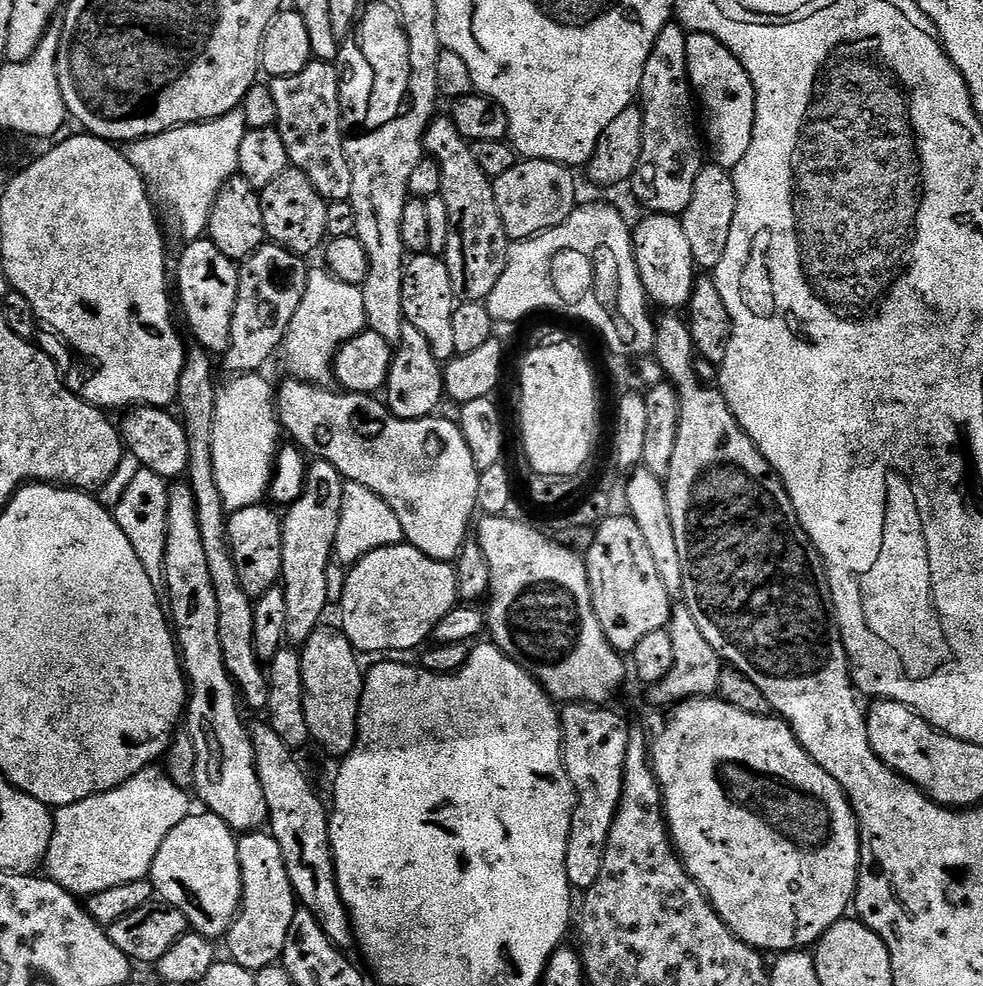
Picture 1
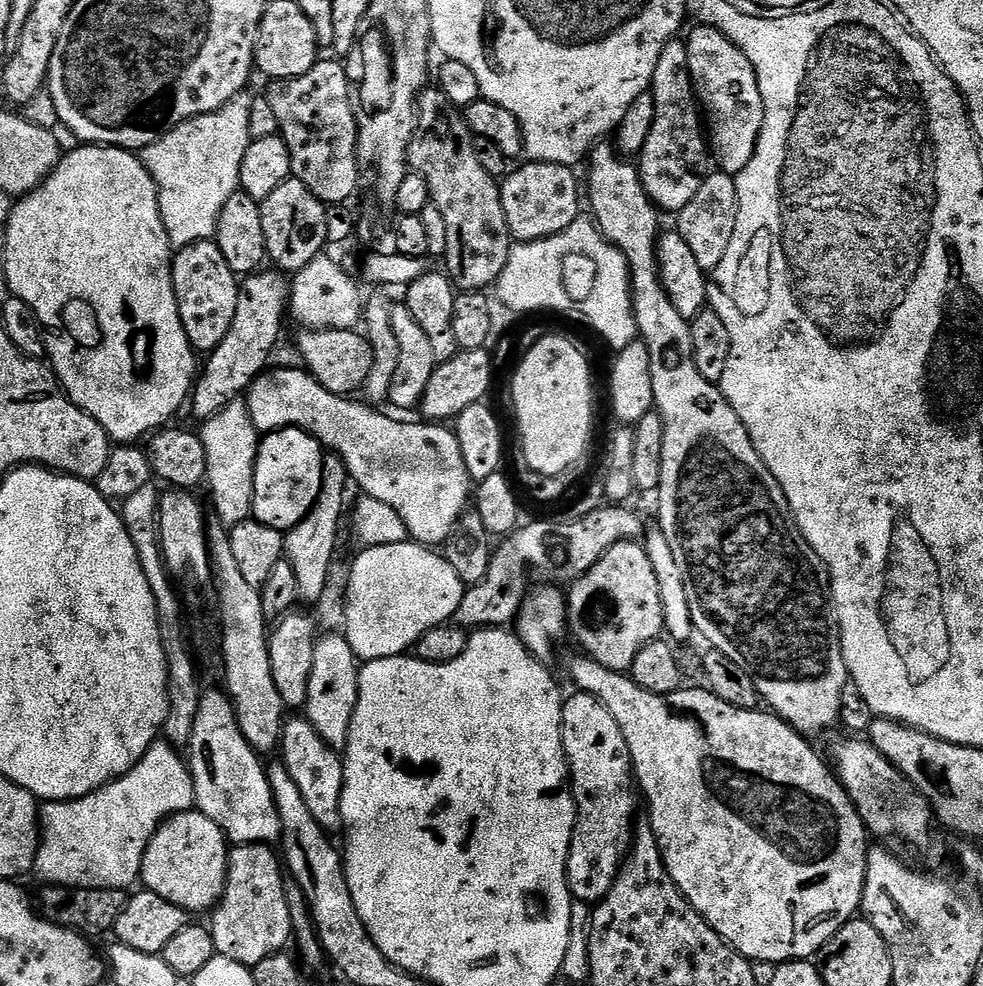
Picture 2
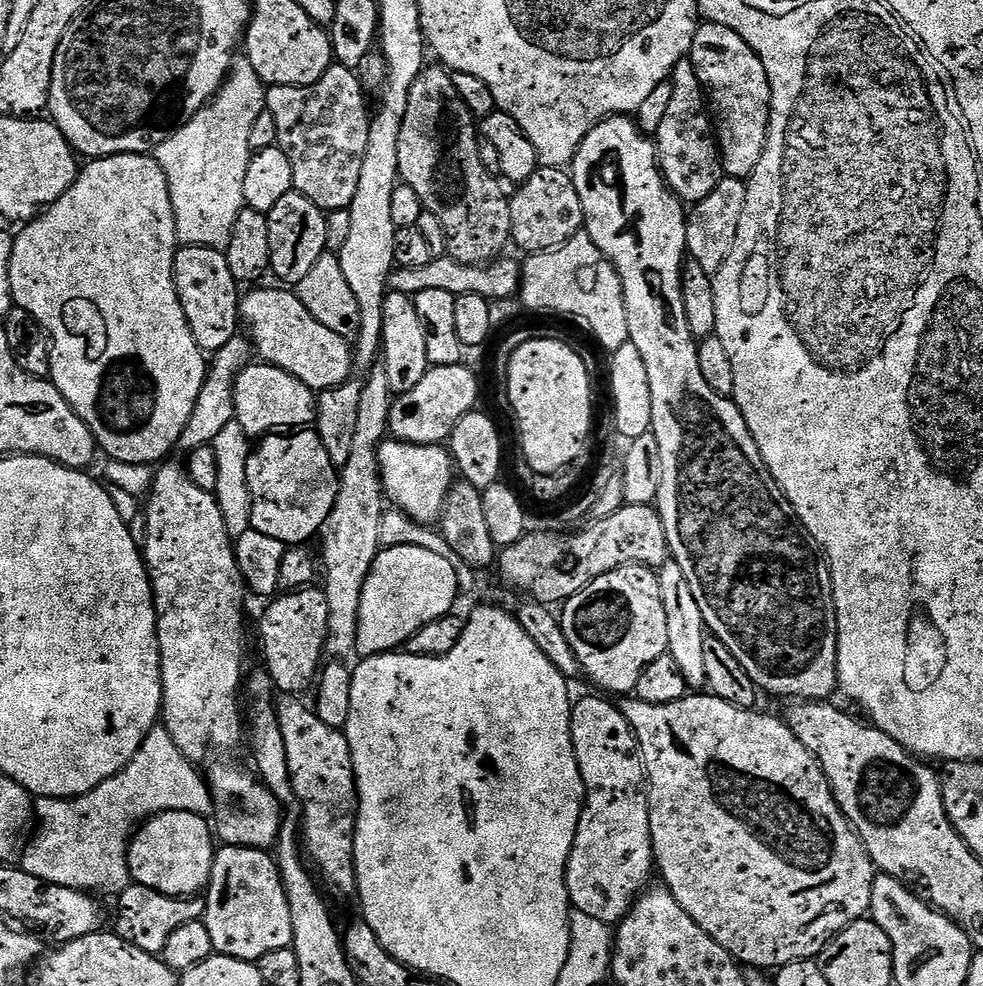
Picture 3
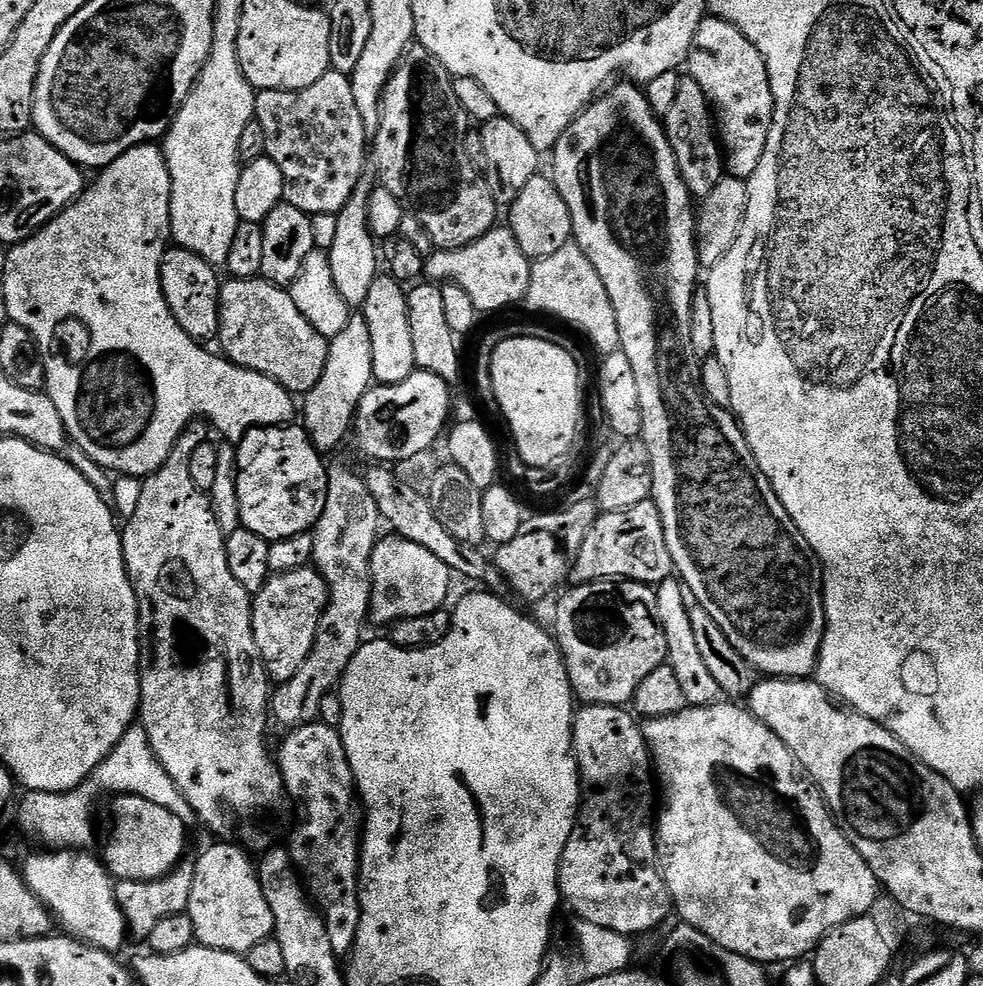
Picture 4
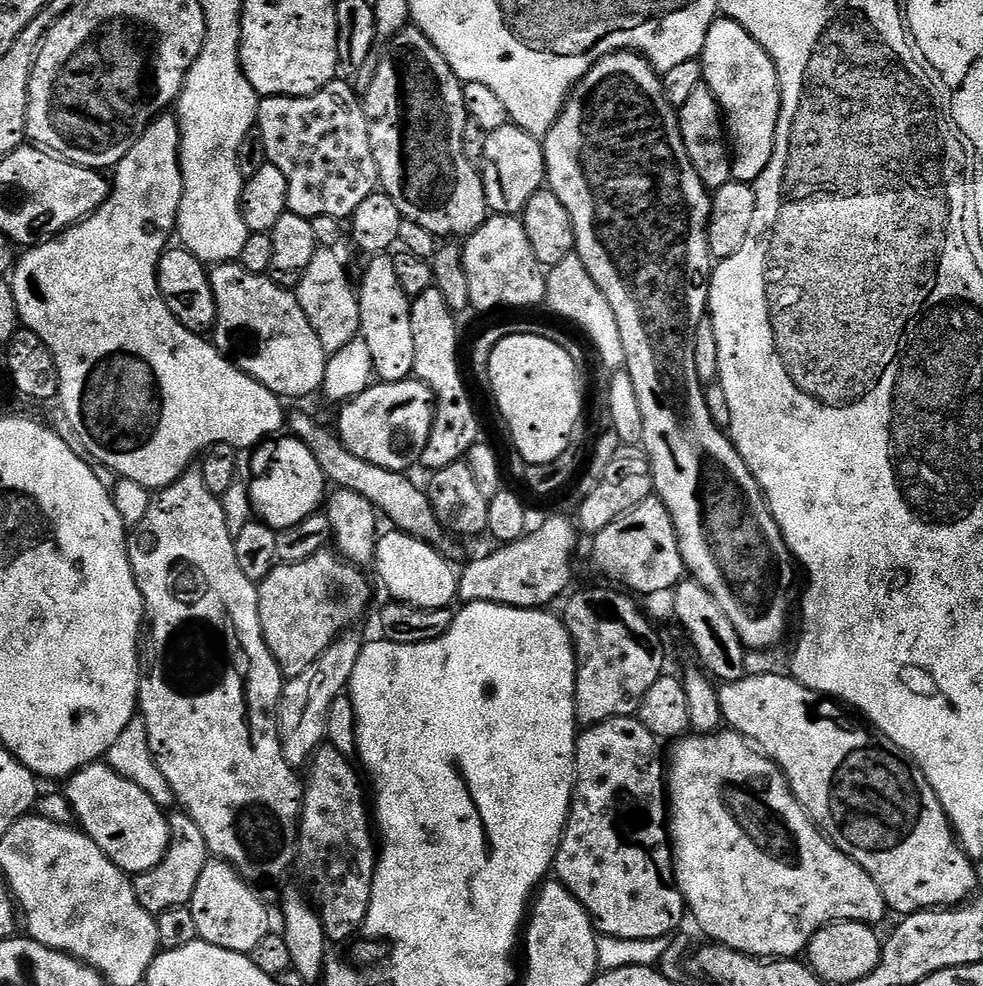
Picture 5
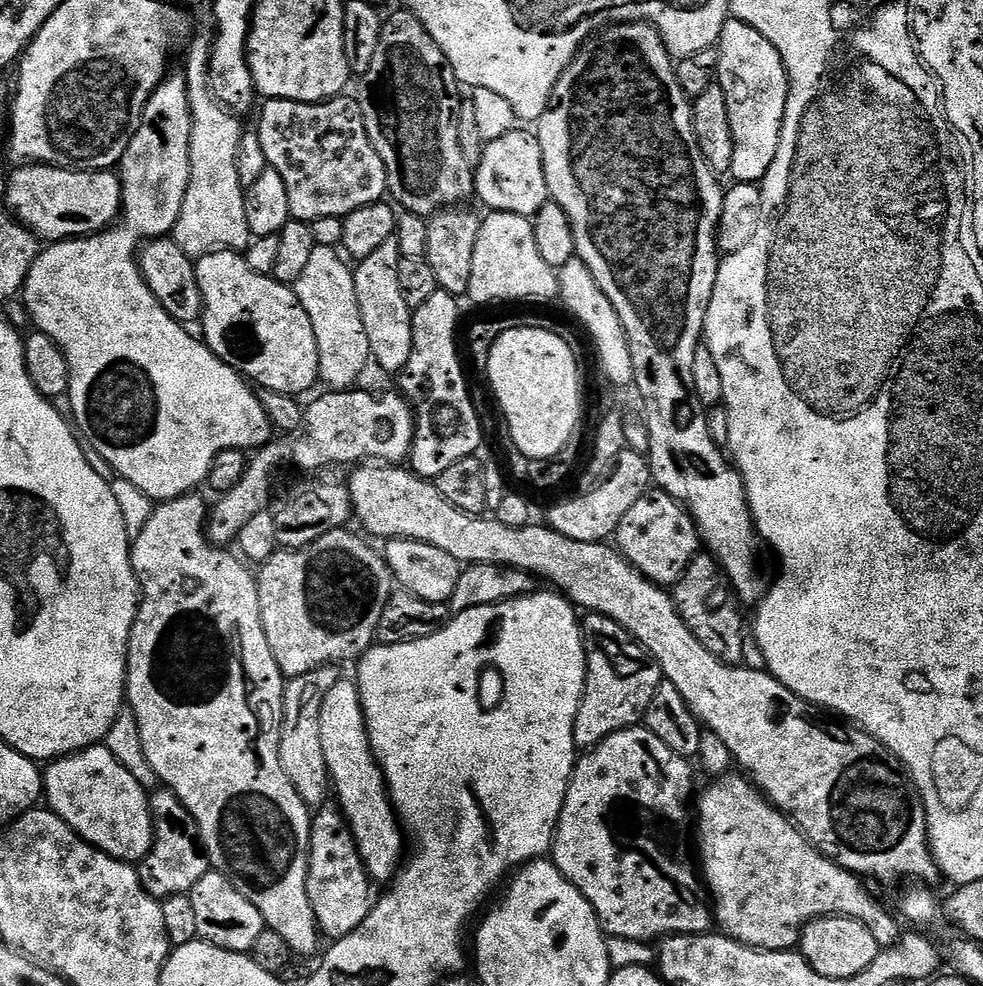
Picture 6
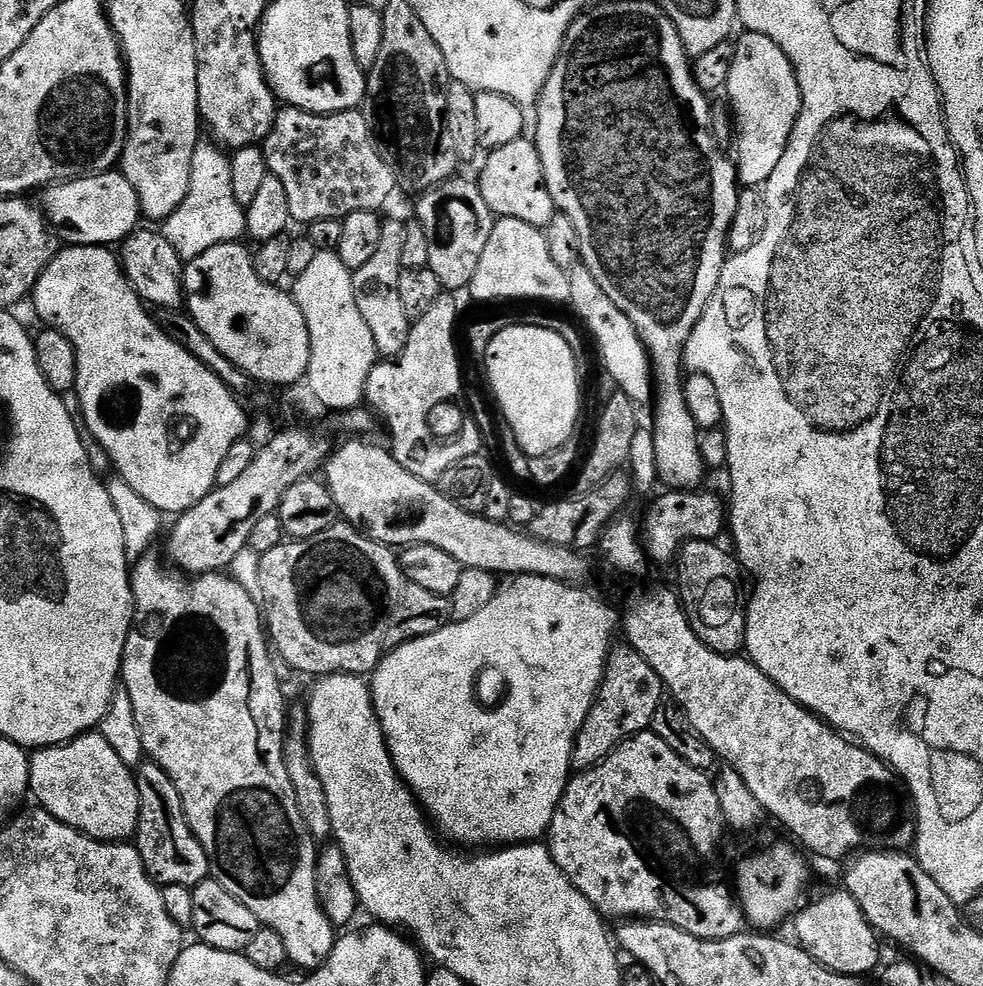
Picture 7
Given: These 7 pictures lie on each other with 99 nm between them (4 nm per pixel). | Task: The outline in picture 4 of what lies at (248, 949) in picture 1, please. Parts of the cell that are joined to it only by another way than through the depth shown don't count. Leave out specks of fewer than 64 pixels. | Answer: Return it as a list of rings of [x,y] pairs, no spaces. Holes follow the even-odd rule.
[[[236,842],[216,843],[220,844],[210,845],[200,856],[200,864],[198,863],[198,899],[195,901],[190,915],[196,927],[197,939],[203,947],[213,948],[219,952],[247,954],[259,944],[273,939],[276,931],[275,916],[272,913],[270,902],[267,900],[261,873],[258,868],[258,873],[256,873],[251,858],[244,853],[247,851]]]

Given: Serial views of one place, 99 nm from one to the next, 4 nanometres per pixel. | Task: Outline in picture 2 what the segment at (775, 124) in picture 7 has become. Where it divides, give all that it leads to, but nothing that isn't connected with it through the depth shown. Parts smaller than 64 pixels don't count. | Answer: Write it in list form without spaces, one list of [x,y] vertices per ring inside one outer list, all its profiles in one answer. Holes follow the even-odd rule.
[[[696,26],[686,36],[686,43],[692,86],[702,109],[711,159],[719,171],[736,177],[746,170],[750,158],[754,158],[764,121],[762,90],[758,90],[754,66],[750,66],[750,58],[746,58],[746,54],[742,54],[742,50],[715,26]]]

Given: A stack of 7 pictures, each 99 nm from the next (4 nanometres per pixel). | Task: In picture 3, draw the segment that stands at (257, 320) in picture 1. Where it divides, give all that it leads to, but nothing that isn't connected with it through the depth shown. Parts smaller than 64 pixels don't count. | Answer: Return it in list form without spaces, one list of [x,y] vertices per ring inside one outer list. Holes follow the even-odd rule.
[[[238,334],[222,346],[211,357],[208,376],[204,379],[202,390],[198,394],[198,402],[194,410],[190,410],[190,418],[180,435],[179,447],[191,454],[196,448],[211,445],[213,440],[222,434],[225,426],[230,426],[236,419],[236,377],[248,367],[253,359],[254,349],[243,335]]]

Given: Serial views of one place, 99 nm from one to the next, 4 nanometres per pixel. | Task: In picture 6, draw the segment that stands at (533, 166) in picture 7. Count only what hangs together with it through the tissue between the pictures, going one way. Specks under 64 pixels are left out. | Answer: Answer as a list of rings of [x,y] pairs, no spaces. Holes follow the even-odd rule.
[[[523,130],[510,134],[502,134],[502,138],[494,138],[483,145],[478,163],[475,165],[476,191],[475,199],[485,204],[485,209],[494,212],[509,212],[519,216],[533,217],[544,204],[549,203],[550,197],[546,186],[546,170],[544,169],[544,151],[540,145],[539,135]]]

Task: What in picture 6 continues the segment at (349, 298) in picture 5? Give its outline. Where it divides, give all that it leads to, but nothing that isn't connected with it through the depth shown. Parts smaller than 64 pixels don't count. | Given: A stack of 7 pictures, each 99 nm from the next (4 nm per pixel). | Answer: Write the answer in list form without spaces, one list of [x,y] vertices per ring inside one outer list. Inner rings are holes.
[[[317,248],[302,273],[302,278],[294,286],[294,291],[302,310],[306,310],[310,318],[310,326],[314,326],[314,338],[318,338],[318,366],[320,367],[320,380],[328,383],[332,390],[348,390],[364,372],[364,367],[372,360],[370,338],[366,338],[366,326],[362,326],[362,310],[358,306],[358,294],[354,290],[354,272],[349,261],[337,249]]]

